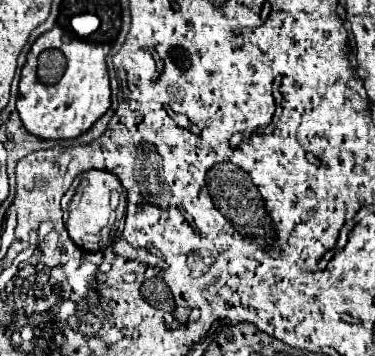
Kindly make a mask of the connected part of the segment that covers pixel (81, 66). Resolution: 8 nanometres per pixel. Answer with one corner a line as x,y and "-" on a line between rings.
57,26
42,34
32,44
28,54
36,54
36,58
38,58
38,54
42,50
58,48
66,56
66,62
68,62
62,80
54,86
44,86
36,78
36,62
26,62
24,68
22,68
22,76
20,76
20,100
16,100
16,110
20,114
20,120
22,120
24,128
34,136
40,136
40,138
46,138
46,140
50,140
50,138
52,140
78,138
80,134
88,132
92,128
92,124
98,118
102,118
106,114
106,110
110,108
110,84
108,84
108,70
106,70
106,56
110,52
110,46
108,46
108,42
88,42
88,38
72,38
70,42
66,42
66,32
64,32
64,40
56,44
55,33
57,33

